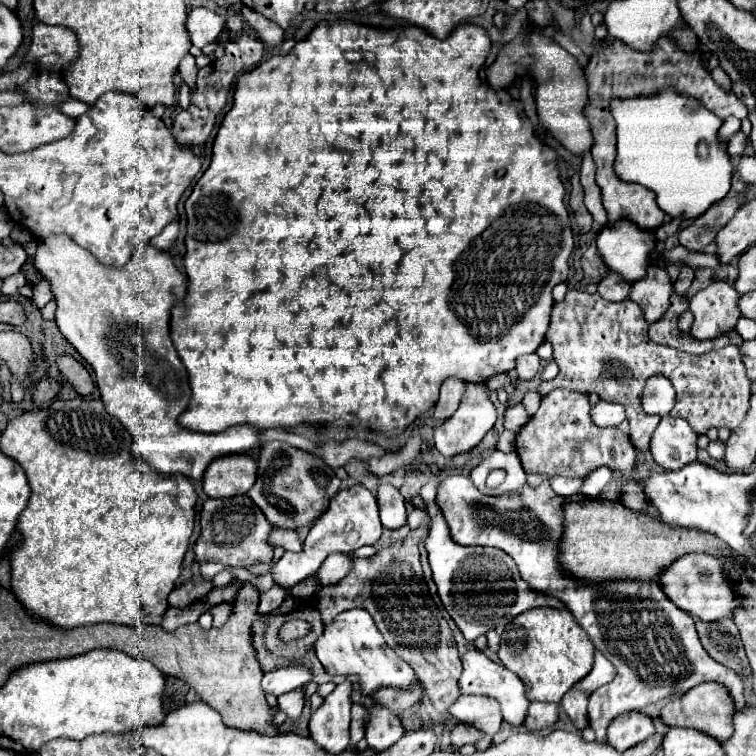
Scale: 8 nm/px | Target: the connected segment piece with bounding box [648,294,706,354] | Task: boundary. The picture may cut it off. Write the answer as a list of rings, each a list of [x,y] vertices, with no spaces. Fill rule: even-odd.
[[[672,294],[670,296],[670,306],[664,312],[662,320],[650,324],[650,340],[656,344],[664,344],[664,346],[672,346],[676,350],[682,352],[690,352],[690,354],[704,354],[706,352],[706,340],[696,340],[690,334],[684,334],[678,330],[678,318],[682,312],[688,310],[688,298],[680,296],[680,294]]]

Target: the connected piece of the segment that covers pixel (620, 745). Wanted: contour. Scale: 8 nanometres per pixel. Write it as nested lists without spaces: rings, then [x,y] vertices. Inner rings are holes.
[[[626,712],[610,722],[606,742],[618,752],[624,752],[652,734],[654,734],[652,718],[648,718],[642,712]]]

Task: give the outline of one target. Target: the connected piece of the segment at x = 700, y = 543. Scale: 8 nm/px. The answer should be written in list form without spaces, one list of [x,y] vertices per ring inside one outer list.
[[[572,500],[564,508],[564,540],[560,540],[560,568],[568,572],[568,576],[576,576],[576,580],[658,580],[658,572],[672,564],[672,560],[690,554],[690,552],[706,552],[712,556],[722,556],[732,552],[724,542],[716,536],[700,530],[684,530],[670,528],[668,524],[644,514],[626,508],[618,500]]]

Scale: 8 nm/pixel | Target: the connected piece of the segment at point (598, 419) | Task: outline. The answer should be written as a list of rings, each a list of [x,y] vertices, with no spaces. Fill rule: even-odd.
[[[598,402],[596,406],[592,406],[590,410],[592,422],[600,428],[608,428],[608,426],[618,426],[624,420],[624,408],[620,408],[620,404],[610,404],[610,402]]]

